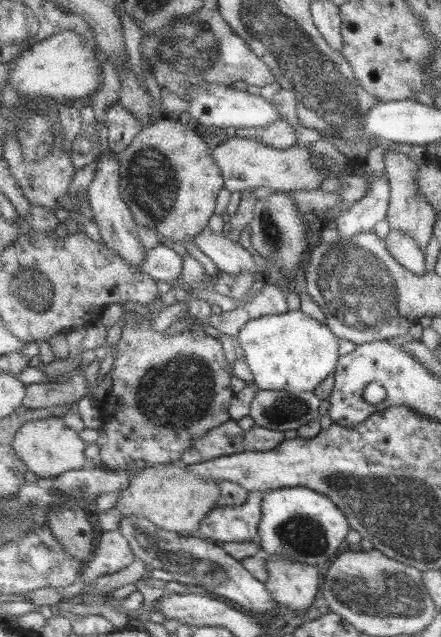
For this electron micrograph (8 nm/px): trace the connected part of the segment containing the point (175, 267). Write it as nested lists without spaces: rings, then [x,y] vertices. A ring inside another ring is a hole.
[[[159,244],[149,250],[148,258],[143,262],[141,270],[151,274],[157,280],[171,283],[179,278],[183,269],[182,256],[178,255],[172,247]]]

